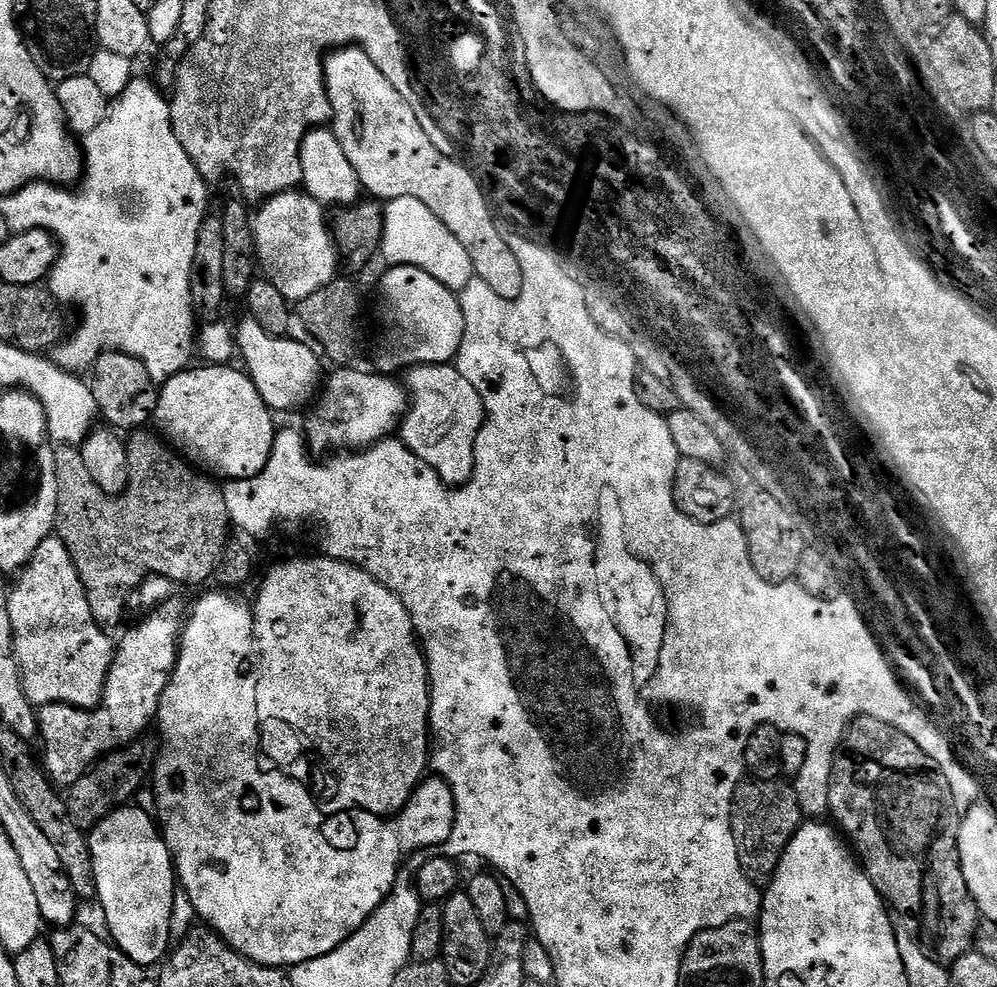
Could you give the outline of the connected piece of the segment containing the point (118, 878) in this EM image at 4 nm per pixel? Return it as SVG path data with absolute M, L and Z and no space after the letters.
M121 806L110 815L102 817L95 828L87 833L87 838L96 879L96 900L104 911L111 943L138 965L159 965L170 951L170 914L178 891L178 881L172 852L168 849L157 821L138 807Z

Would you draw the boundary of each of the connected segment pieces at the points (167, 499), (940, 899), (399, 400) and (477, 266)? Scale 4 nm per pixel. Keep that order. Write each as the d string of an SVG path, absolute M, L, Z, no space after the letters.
M136 430L131 433L132 437L127 437L128 446L128 478L129 484L121 496L108 496L101 488L97 488L96 483L90 478L86 470L86 462L82 462L82 454L79 447L61 443L54 451L54 466L58 474L58 514L56 515L55 535L60 537L61 542L66 546L74 566L78 570L78 578L86 590L86 598L90 602L90 614L94 614L94 622L102 631L109 634L115 633L115 628L119 626L120 619L124 616L124 607L127 606L128 592L135 593L139 589L140 583L150 576L161 576L166 578L173 585L176 584L204 584L213 579L216 575L215 566L218 564L219 556L224 553L224 545L228 543L230 535L230 521L226 510L226 498L224 489L211 475L197 470L185 457L177 454L159 435L151 436L148 430Z
M950 833L938 836L932 841L926 861L924 878L924 925L918 932L920 947L928 957L937 963L951 966L958 958L973 951L976 943L976 928L981 922L980 908L970 894L970 886L966 886L966 874L958 862L958 854L954 852L955 841Z
M340 366L332 377L325 379L322 391L311 405L312 413L302 429L313 453L332 454L337 450L363 450L379 440L391 437L404 419L410 403L405 385L388 374L375 376L359 372L356 366Z
M351 46L329 51L324 62L324 81L332 107L336 137L342 150L346 150L346 158L350 158L350 166L356 171L361 189L380 202L396 198L418 198L418 201L424 202L470 254L475 279L486 282L486 286L490 286L498 298L518 298L523 286L522 266L514 250L498 234L497 217L480 181L470 170L446 168L446 160L436 157L436 152L430 150L426 130L422 130L414 110L410 110L406 99L398 94L395 86L374 66L366 53Z

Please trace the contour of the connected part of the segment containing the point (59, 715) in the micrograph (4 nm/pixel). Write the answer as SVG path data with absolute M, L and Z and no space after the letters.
M173 598L151 609L147 615L137 628L130 629L115 645L104 697L97 708L89 710L69 704L46 704L39 709L38 738L44 743L42 767L48 779L61 789L67 790L76 784L100 757L143 737L148 723L157 719L160 699L180 654L186 604L184 608L179 598Z

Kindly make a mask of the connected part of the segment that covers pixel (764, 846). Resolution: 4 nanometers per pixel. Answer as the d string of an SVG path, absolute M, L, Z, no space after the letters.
M745 779L732 793L732 829L740 865L748 881L764 890L772 883L782 854L802 823L800 799L791 783L779 780Z

